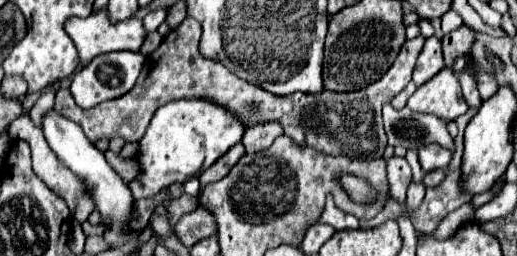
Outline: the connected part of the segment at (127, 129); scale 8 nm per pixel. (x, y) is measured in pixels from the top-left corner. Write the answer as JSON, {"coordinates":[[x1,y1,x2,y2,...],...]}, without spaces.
{"coordinates":[[187,17,179,27,171,29,163,43,147,57,147,65,143,67,137,83,133,89,117,99,103,101,93,109,81,109,69,89,59,89,55,95,55,111,75,123,79,123,89,137,89,141,97,143,99,139,121,139,135,143,143,137,153,113,173,101,173,99,207,99,215,101,229,113,233,113,245,127,253,127,257,123,279,121,285,129,285,135,291,137,297,145,309,145,325,155,345,155,351,159,379,159,383,157,383,149,387,145,381,107,389,103,409,81,413,61,421,51,425,38,415,37,401,45,401,51,389,71,375,81,373,85,351,91,351,93,335,93,335,91,321,91,321,93,291,93,287,97,277,97,257,85,239,79,229,69,213,59,205,59,199,53,199,37,201,25]]}

